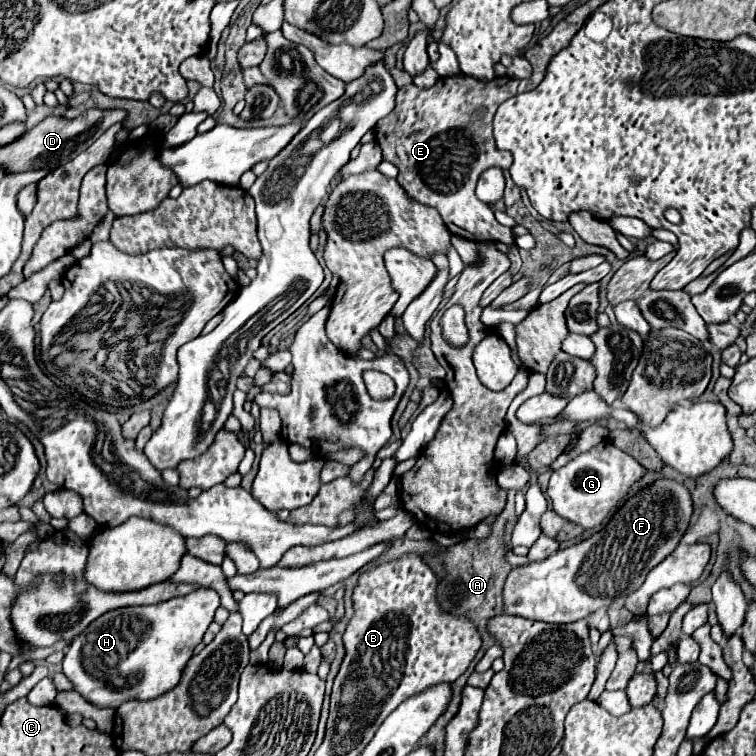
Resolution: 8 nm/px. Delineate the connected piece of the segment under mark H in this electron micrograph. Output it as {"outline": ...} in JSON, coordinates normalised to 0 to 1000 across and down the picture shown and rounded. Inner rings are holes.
{"outline":[[[262,778],[249,788],[228,791],[198,802],[167,802],[146,807],[124,820],[114,836],[108,836],[90,857],[82,881],[98,913],[111,921],[119,931],[132,937],[156,937],[167,926],[206,926],[225,915],[241,894],[246,876],[254,870],[254,860],[267,849],[275,828],[283,820],[283,810],[291,802],[291,788],[280,778]]]}

